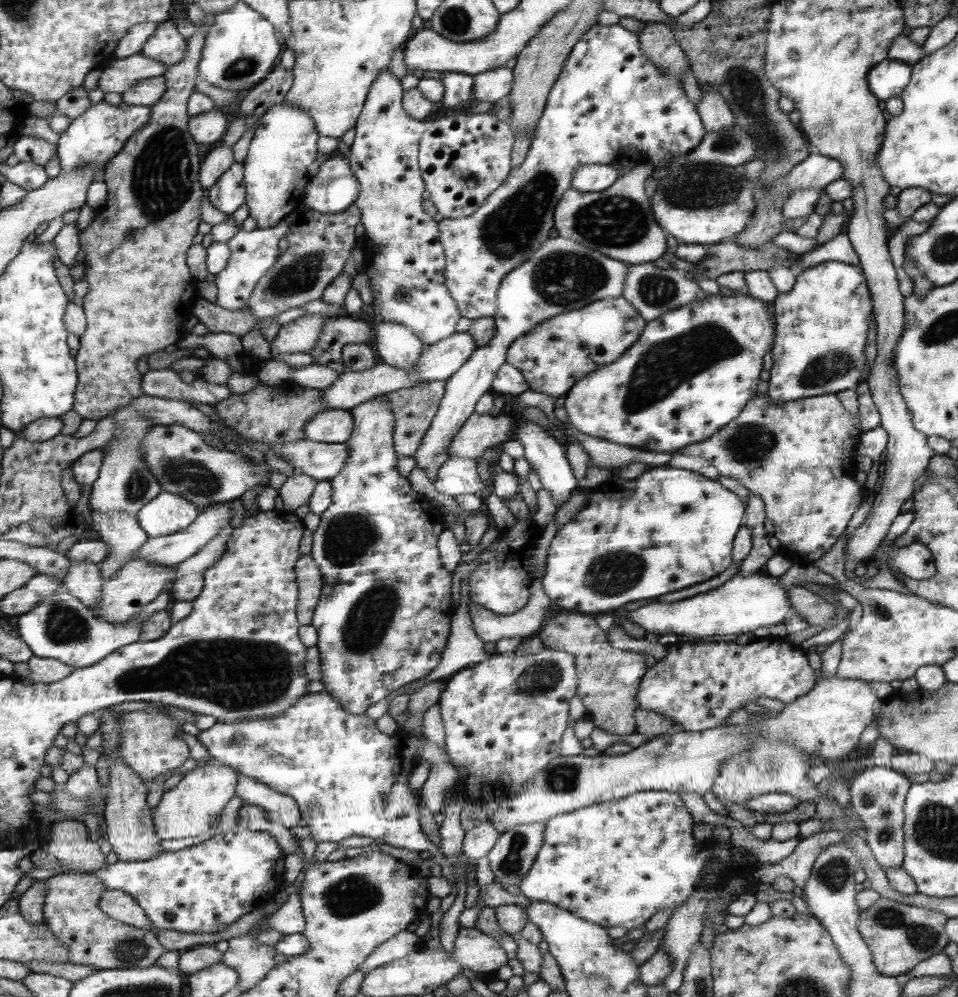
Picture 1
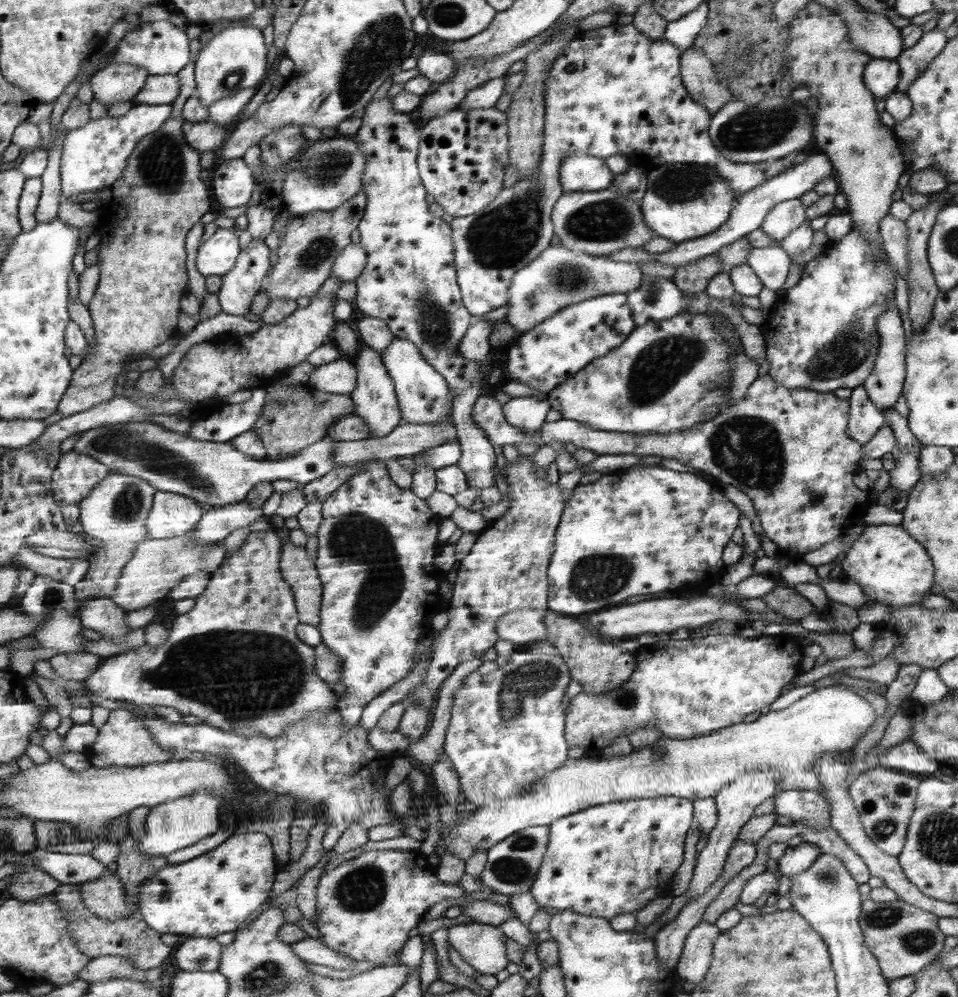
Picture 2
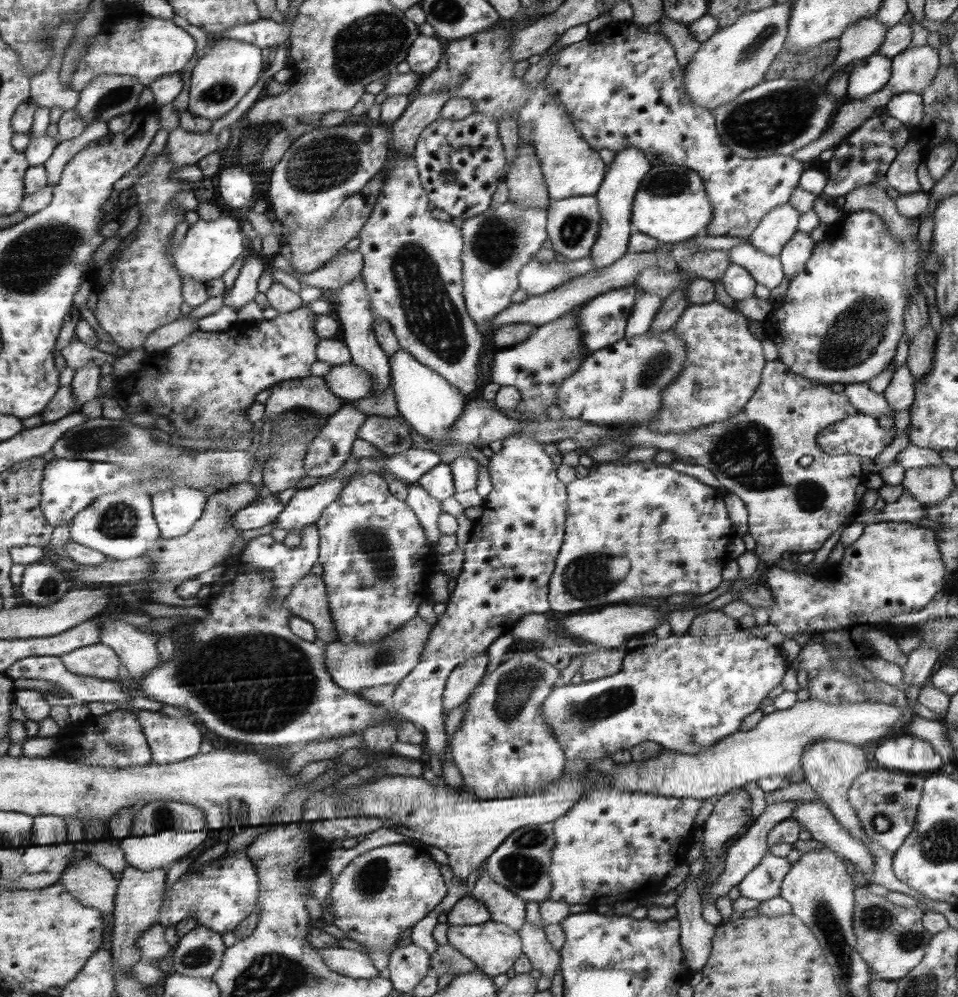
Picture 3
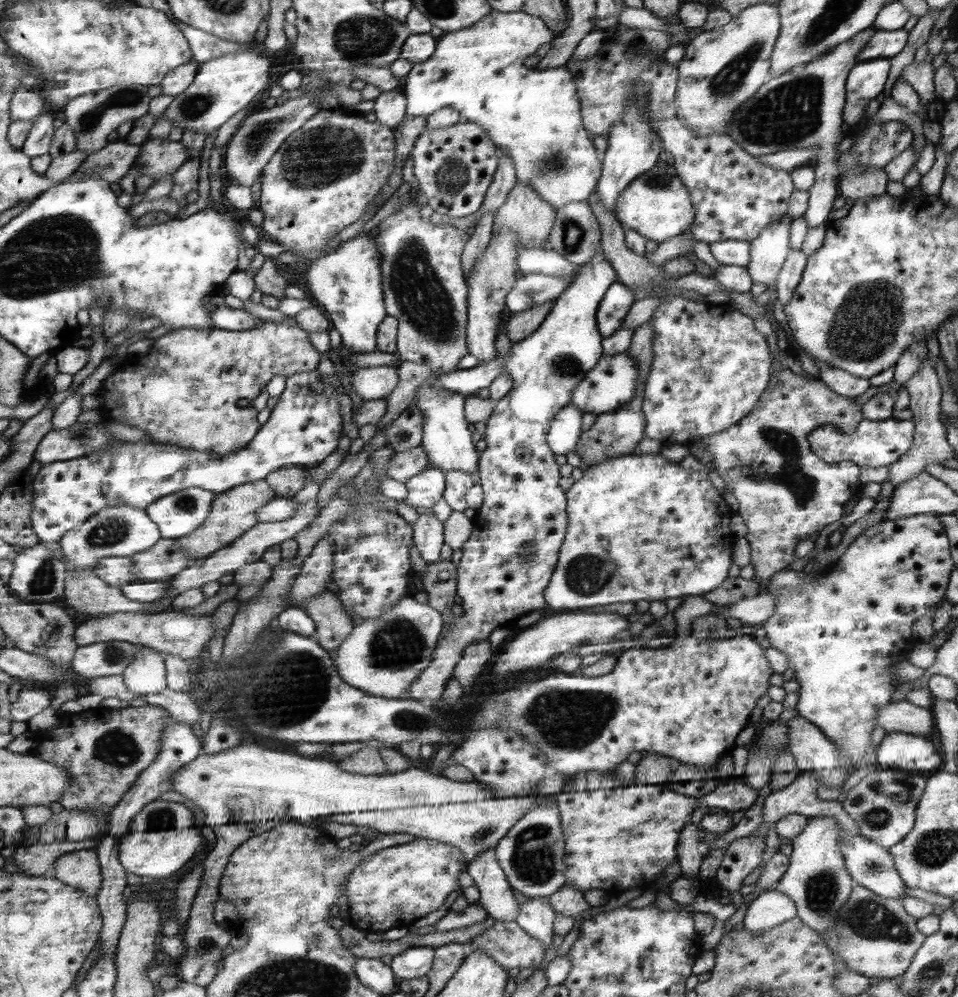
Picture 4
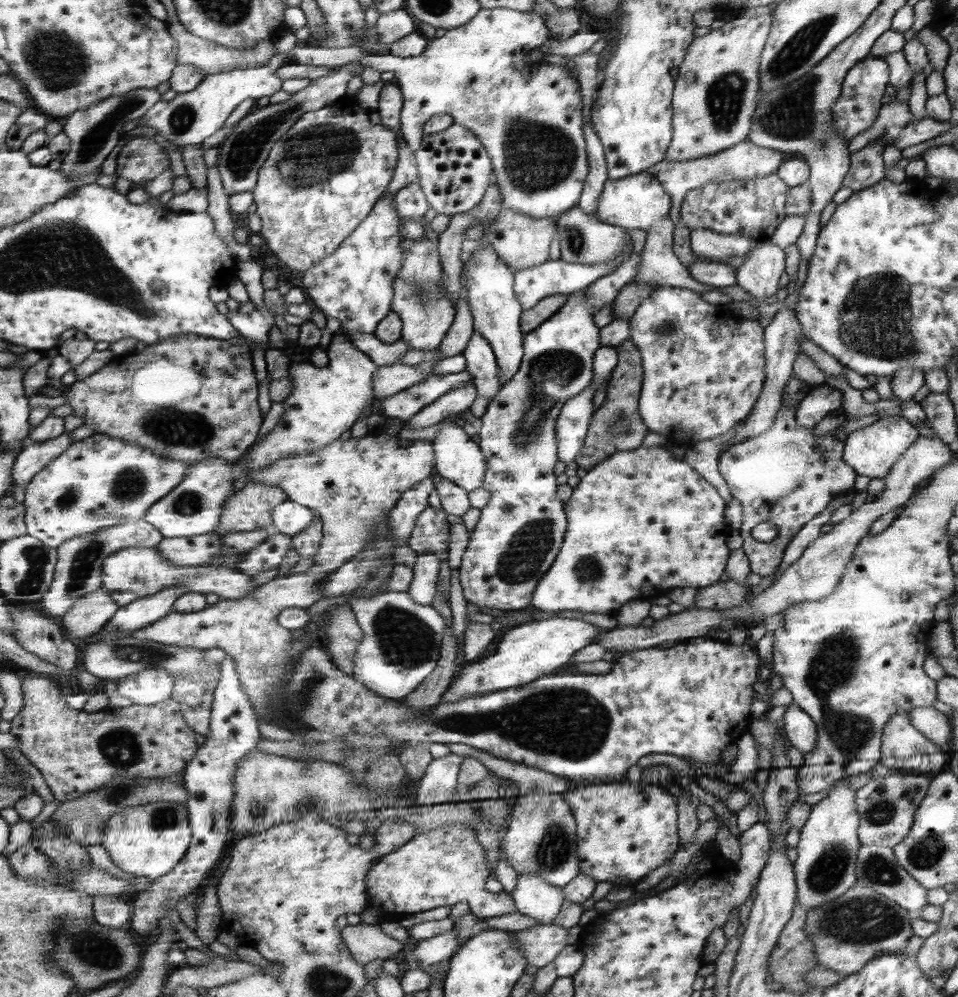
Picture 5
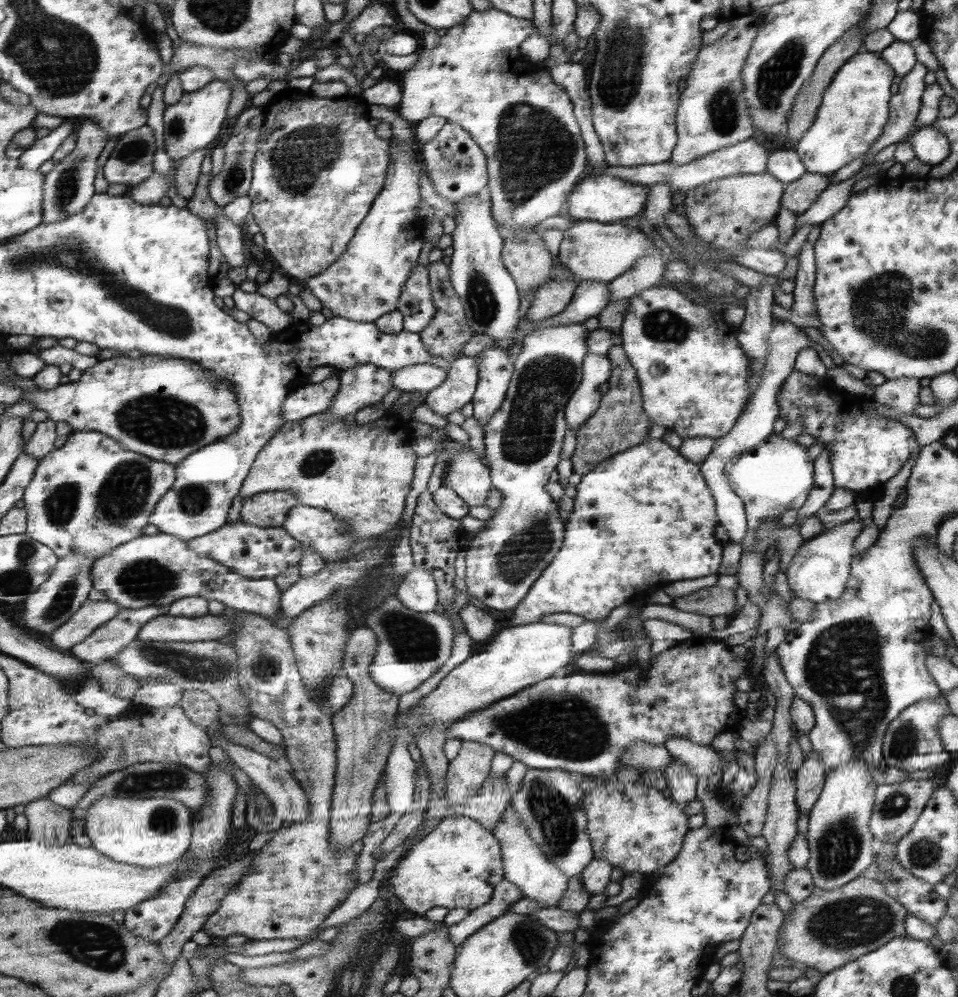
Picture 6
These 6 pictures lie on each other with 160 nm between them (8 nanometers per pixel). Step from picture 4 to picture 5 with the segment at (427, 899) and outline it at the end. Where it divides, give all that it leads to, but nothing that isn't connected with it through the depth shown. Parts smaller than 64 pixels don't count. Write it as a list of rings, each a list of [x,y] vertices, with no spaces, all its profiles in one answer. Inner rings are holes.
[[[441,825],[438,826],[437,829],[428,830],[423,832],[415,833],[415,836],[411,837],[409,841],[407,841],[403,846],[399,846],[397,850],[390,852],[389,854],[383,855],[379,857],[378,861],[371,864],[369,872],[366,874],[366,892],[367,892],[367,909],[373,909],[378,912],[380,916],[379,924],[383,922],[398,922],[401,918],[406,918],[409,915],[413,915],[415,912],[425,912],[425,910],[431,910],[431,908],[437,908],[437,906],[453,906],[453,904],[457,904],[457,902],[465,901],[467,904],[470,913],[479,918],[495,918],[499,916],[503,916],[505,914],[511,914],[515,911],[515,903],[514,899],[510,897],[510,893],[492,893],[486,889],[486,880],[494,876],[491,872],[491,867],[488,866],[488,862],[486,861],[486,850],[479,844],[477,836],[474,834],[474,831],[471,828],[466,827],[465,825]]]

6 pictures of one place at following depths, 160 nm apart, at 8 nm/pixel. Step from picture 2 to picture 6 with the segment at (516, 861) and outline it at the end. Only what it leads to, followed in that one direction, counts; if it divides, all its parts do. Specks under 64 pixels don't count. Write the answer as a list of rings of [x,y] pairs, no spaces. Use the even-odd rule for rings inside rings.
[[[528,769],[524,775],[520,790],[517,790],[517,794],[510,797],[510,806],[514,808],[525,825],[529,838],[539,845],[540,851],[543,851],[548,861],[558,866],[560,872],[567,878],[580,874],[595,859],[595,856],[593,843],[586,831],[586,811],[582,807],[583,795],[586,792],[578,782],[579,777],[561,769]]]

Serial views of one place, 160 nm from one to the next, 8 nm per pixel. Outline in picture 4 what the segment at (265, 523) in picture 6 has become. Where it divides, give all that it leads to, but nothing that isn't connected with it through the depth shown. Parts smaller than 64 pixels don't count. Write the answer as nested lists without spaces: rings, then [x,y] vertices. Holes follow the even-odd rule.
[[[265,480],[234,486],[233,489],[217,494],[214,497],[214,502],[211,505],[210,514],[206,521],[186,537],[175,540],[179,548],[191,560],[188,561],[188,565],[196,560],[205,558],[208,554],[213,553],[214,550],[221,549],[222,546],[229,545],[231,541],[241,536],[246,530],[257,525],[259,523],[258,510],[275,496],[273,487]]]

